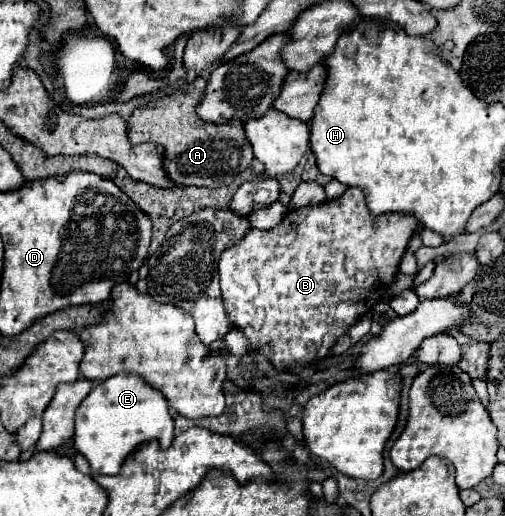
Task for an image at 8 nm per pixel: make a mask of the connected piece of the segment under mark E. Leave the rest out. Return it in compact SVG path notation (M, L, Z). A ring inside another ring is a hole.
M116 373L98 383L78 407L74 447L88 459L96 473L116 475L128 453L152 439L158 439L166 449L174 439L174 419L162 393L150 389L150 385L146 385L142 377L134 377L134 373Z

